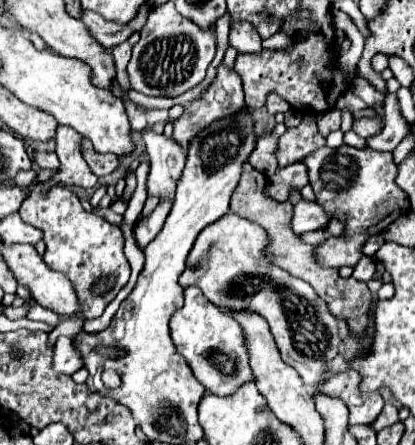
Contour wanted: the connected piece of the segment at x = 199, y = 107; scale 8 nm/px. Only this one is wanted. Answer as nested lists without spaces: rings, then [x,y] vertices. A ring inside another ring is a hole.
[[[223,64],[219,66],[219,72],[217,72],[217,78],[215,82],[209,86],[209,90],[197,98],[195,102],[191,102],[191,106],[181,114],[181,118],[177,118],[175,122],[175,130],[173,130],[173,138],[175,142],[179,142],[183,146],[183,150],[187,152],[189,148],[189,142],[209,124],[213,124],[217,118],[225,118],[227,114],[237,114],[241,110],[247,110],[245,102],[243,102],[243,88],[241,88],[241,78],[237,72],[233,70],[227,70]]]

